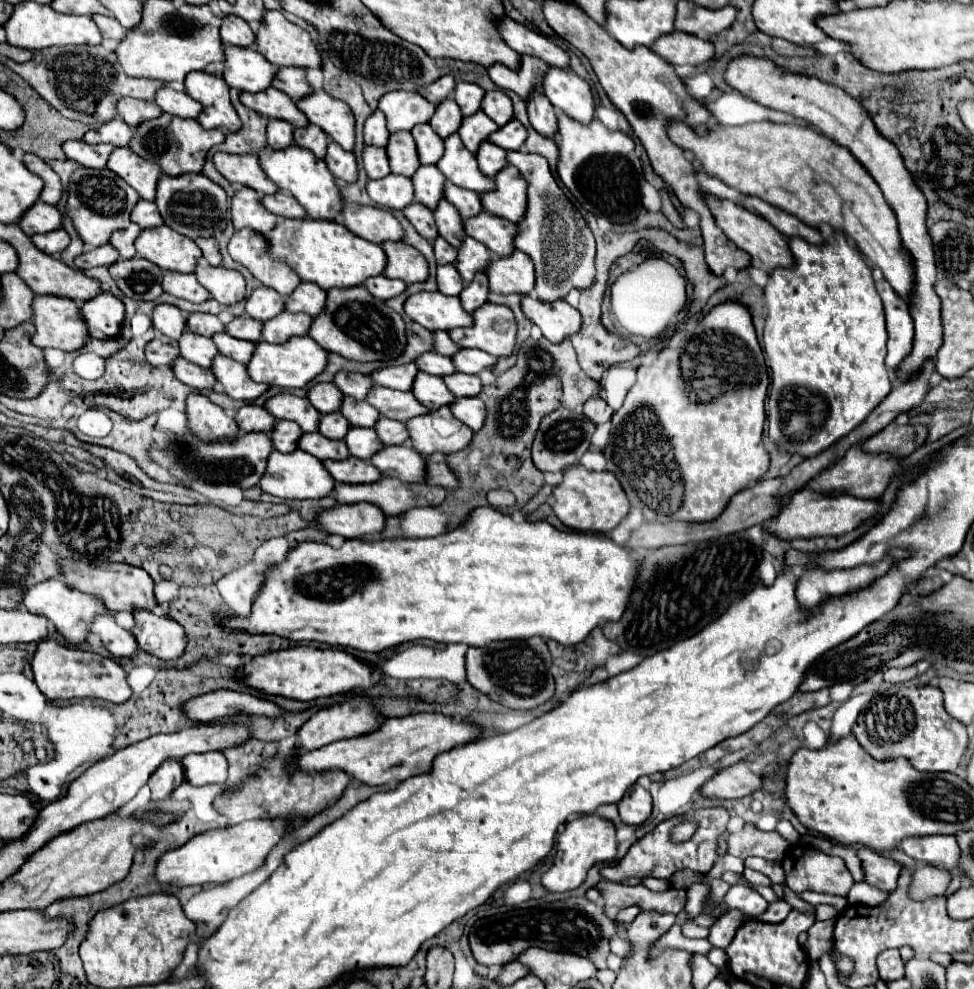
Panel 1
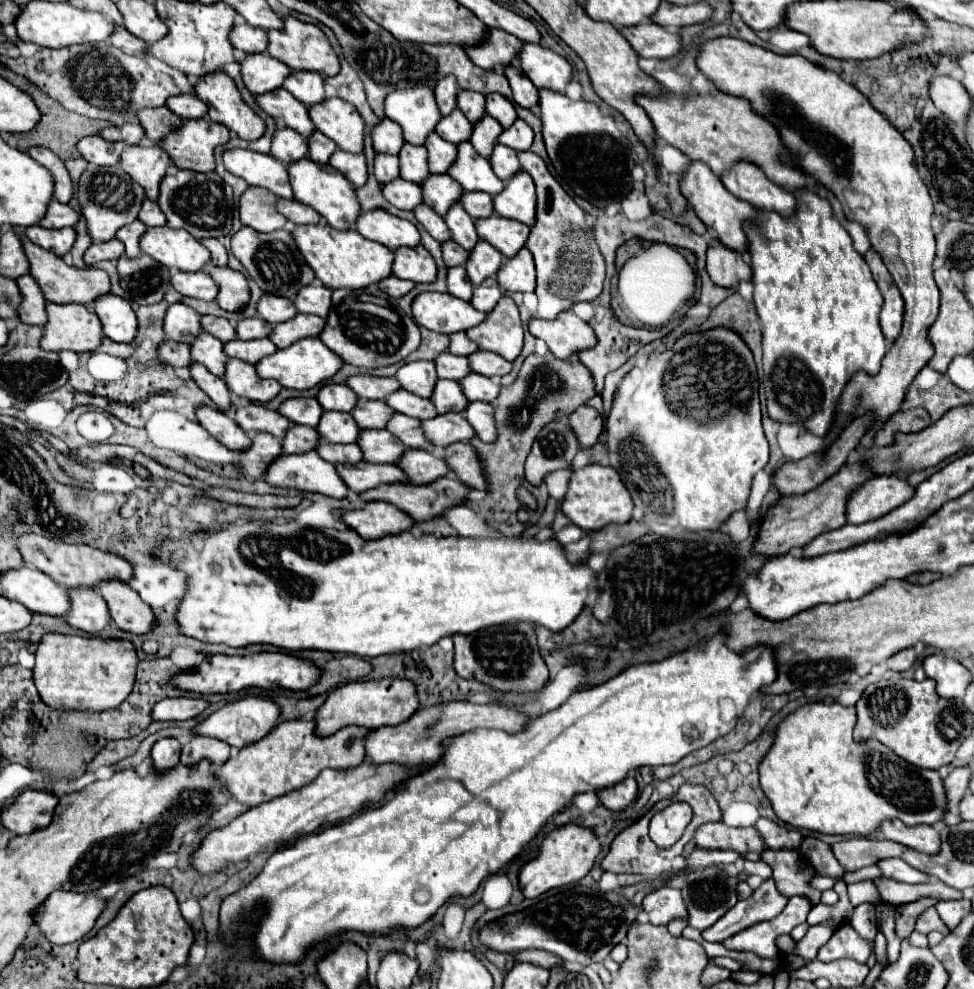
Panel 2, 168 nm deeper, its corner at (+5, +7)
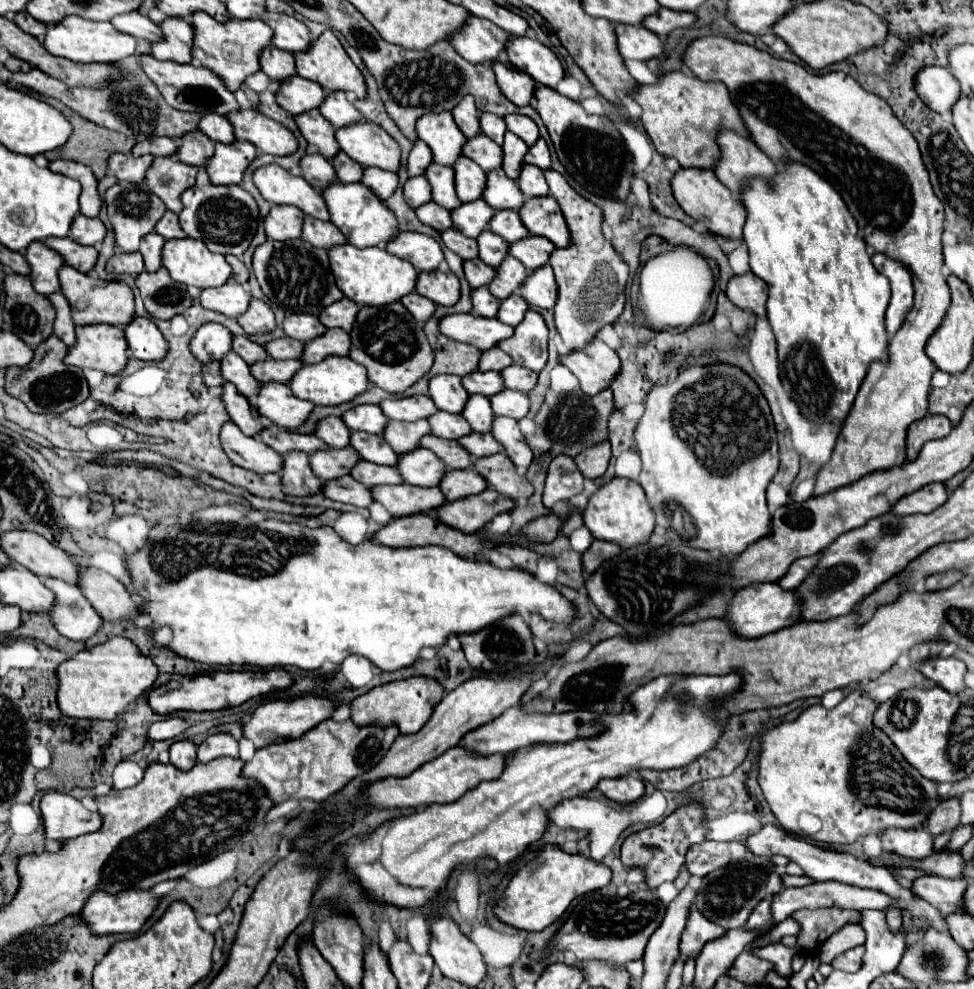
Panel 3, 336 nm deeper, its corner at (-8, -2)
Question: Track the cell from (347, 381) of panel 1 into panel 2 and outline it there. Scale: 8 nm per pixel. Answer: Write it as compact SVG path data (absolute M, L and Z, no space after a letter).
M352 375L348 377L346 385L360 397L360 399L380 399L384 401L386 395L400 389L400 383L394 377L376 377L376 375Z

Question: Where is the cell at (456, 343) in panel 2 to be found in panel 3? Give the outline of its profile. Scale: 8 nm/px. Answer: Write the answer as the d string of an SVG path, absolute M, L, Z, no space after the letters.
M491 348L491 350L483 352L481 362L479 362L479 370L481 372L503 370L503 368L507 368L511 364L513 364L513 360L511 360L511 356L507 356L507 352L503 352L501 348Z

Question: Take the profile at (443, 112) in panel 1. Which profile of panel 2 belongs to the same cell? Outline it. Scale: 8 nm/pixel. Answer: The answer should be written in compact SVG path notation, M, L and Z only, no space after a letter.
M458 107L450 113L450 115L444 115L440 121L438 121L438 127L434 129L442 139L450 141L450 143L462 143L462 141L468 141L470 133L472 133L472 123L462 115L462 111L458 111Z

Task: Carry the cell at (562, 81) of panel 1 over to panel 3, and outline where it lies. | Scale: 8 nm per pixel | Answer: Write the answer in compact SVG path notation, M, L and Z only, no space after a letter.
M509 36L505 54L515 68L527 72L537 84L555 88L557 82L565 76L565 70L557 56L535 38Z

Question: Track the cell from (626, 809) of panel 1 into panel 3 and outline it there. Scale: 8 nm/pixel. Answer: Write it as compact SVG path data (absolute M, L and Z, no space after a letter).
M635 774L601 780L601 782L599 782L599 790L601 790L609 800L619 802L619 804L637 802L637 800L643 798L643 794L645 794L643 780L637 778Z

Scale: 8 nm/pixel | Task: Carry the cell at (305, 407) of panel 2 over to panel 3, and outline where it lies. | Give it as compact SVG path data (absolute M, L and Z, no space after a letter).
M329 416L317 424L317 438L327 442L331 448L347 448L349 446L349 428L341 418Z

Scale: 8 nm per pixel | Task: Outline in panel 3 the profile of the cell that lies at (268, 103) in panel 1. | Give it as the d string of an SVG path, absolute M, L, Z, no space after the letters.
M311 110L305 112L301 116L295 116L295 122L301 130L301 134L305 136L305 140L311 146L317 146L319 154L323 154L325 158L335 158L339 154L339 142L335 140L335 126L331 126L319 110Z

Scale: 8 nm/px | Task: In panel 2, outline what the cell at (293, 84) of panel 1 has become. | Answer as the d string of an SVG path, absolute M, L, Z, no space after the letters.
M292 71L290 79L286 79L286 83L282 83L282 87L286 91L290 91L306 107L310 107L310 105L320 103L320 101L326 99L324 83L322 83L322 75L320 73Z

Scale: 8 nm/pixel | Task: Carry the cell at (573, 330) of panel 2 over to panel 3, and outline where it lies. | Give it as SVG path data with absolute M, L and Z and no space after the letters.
M599 338L591 340L583 352L571 352L569 356L563 356L561 364L579 378L581 390L589 396L609 388L621 368L619 356Z

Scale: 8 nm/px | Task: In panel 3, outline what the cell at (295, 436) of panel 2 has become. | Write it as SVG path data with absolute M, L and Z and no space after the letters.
M329 448L319 450L309 456L313 472L323 480L337 480L341 476L351 474L351 466L355 466L361 460L361 456L353 448Z

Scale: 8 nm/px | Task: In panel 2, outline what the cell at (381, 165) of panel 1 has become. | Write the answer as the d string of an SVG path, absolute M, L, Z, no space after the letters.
M376 153L376 157L374 157L374 175L376 175L378 183L388 183L388 181L396 179L400 175L398 173L398 157Z

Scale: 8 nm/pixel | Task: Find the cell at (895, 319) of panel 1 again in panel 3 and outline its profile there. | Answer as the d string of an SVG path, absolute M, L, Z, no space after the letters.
M875 252L871 260L873 260L873 266L891 280L891 300L885 314L885 326L887 326L887 334L893 336L901 328L903 318L913 306L911 272L905 268L905 264L891 260L883 252Z

